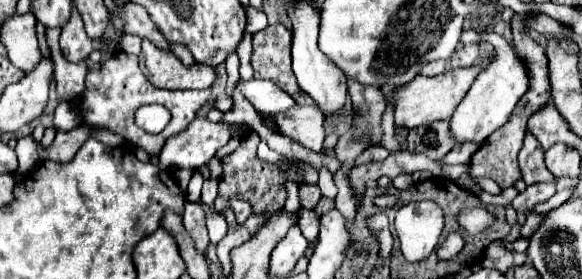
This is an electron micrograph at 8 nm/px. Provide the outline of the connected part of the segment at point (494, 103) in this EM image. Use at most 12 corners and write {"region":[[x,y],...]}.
{"region":[[491,28],[462,32],[464,44],[493,43],[450,118],[456,146],[480,148],[508,122],[529,86],[524,62]]}

